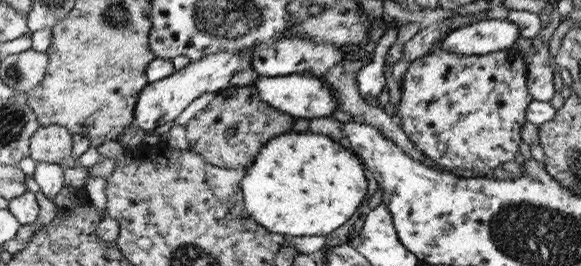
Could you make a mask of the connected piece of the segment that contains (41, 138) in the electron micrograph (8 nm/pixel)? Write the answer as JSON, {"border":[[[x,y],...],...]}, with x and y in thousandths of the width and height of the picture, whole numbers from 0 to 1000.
{"border":[[[102,466],[67,474],[53,504],[48,564],[57,609],[102,617],[122,586],[124,500]]]}

